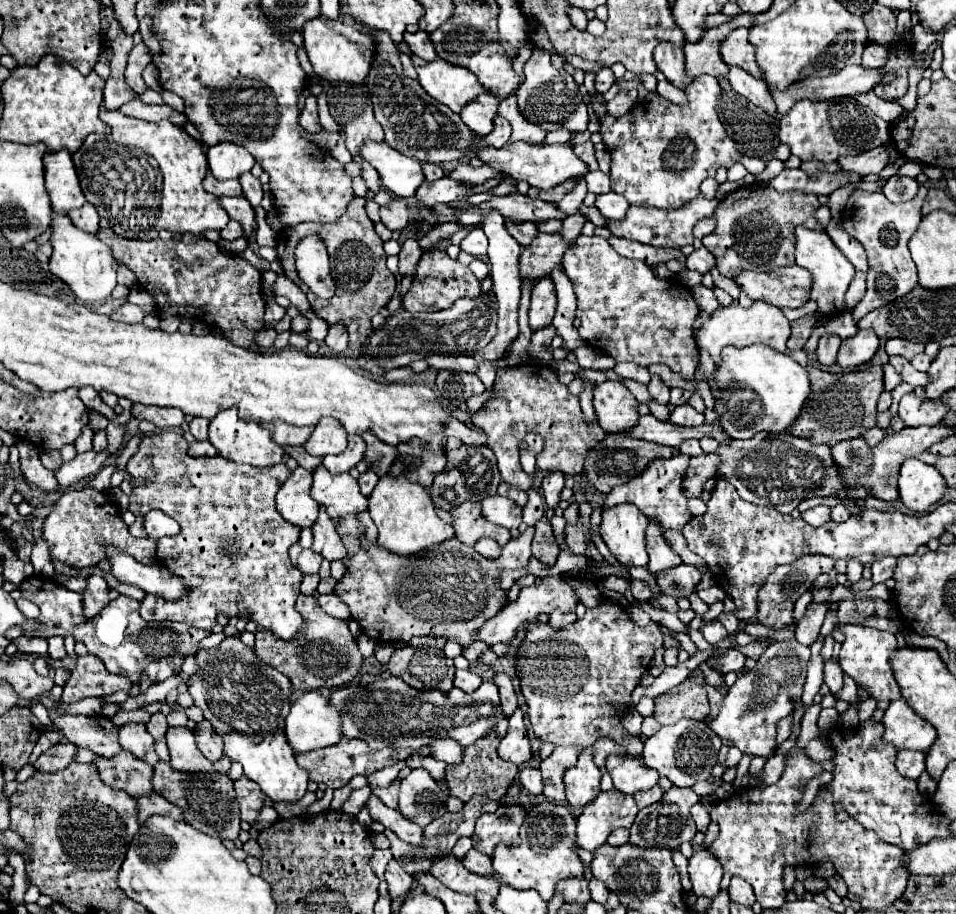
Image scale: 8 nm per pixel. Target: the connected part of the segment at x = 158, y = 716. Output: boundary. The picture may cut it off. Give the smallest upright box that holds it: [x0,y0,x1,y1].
[146,713,168,739]

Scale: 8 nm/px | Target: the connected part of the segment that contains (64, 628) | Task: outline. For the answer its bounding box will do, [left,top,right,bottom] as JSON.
[20,575,198,683]

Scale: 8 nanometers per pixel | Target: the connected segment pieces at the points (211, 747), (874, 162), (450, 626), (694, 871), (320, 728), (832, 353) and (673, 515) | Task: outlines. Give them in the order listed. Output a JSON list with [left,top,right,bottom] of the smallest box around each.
[[194,719,224,763],[838,143,898,175],[334,515,534,645],[688,851,722,897],[286,691,344,753],[816,333,842,365],[604,455,714,591]]

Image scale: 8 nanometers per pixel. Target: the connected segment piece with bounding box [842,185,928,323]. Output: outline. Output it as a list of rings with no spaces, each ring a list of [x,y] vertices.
[[[920,185],[916,197],[906,203],[892,203],[884,197],[882,191],[870,193],[870,191],[856,189],[850,195],[844,215],[842,215],[842,227],[848,235],[852,235],[856,241],[862,243],[862,247],[868,253],[868,263],[870,263],[868,277],[866,277],[866,285],[868,285],[866,295],[852,309],[854,323],[858,323],[866,313],[880,309],[888,305],[890,301],[910,293],[918,285],[918,273],[908,251],[908,239],[914,235],[914,231],[918,229],[922,221],[920,209],[922,209],[922,201],[926,199],[926,193],[928,193],[926,185]]]

